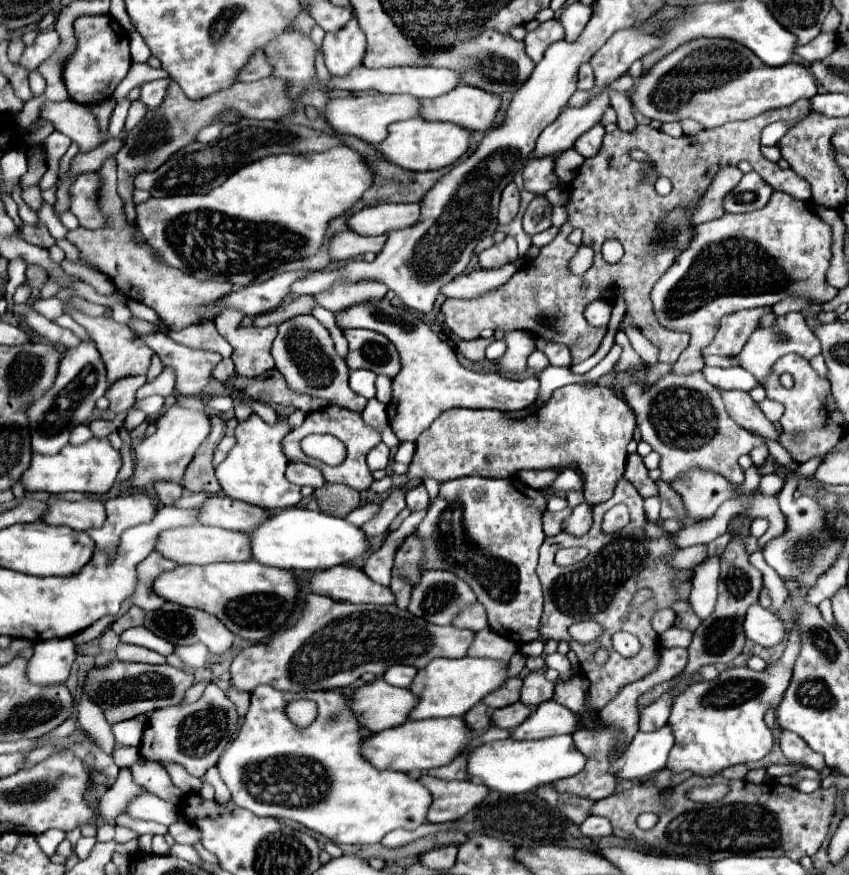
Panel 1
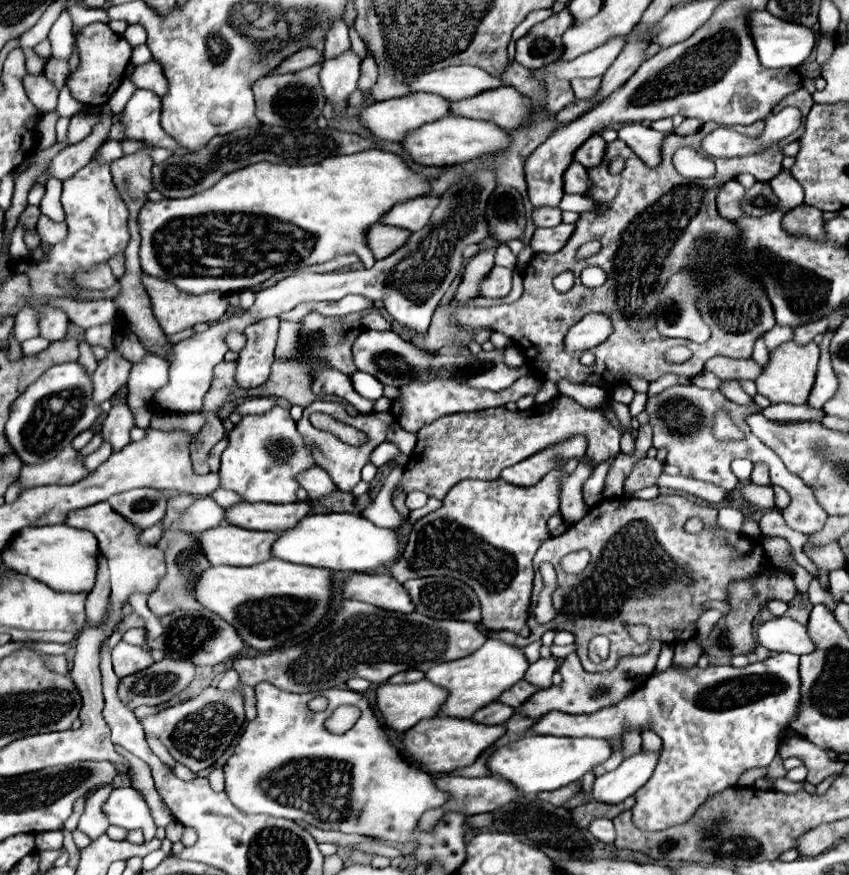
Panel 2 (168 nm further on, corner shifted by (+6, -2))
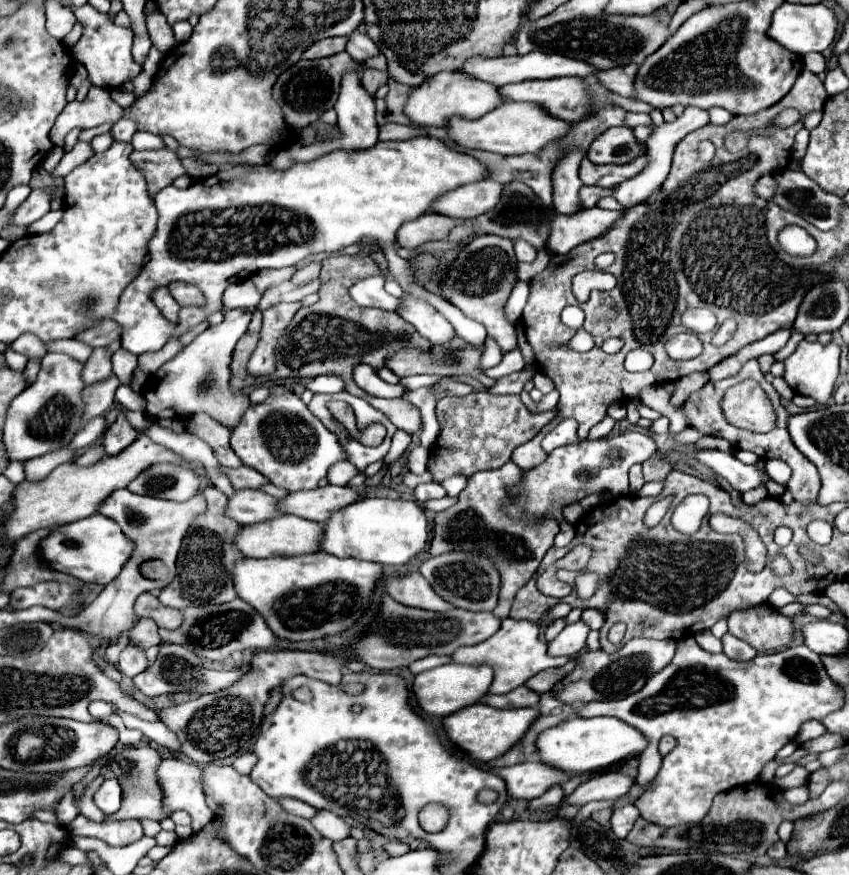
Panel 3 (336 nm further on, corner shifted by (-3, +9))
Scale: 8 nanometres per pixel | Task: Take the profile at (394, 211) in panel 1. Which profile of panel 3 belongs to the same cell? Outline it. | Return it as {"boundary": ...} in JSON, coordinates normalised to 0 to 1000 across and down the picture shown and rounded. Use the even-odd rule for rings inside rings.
{"boundary":[[[577,205],[544,211],[530,221],[523,221],[511,234],[506,234],[509,243],[521,243],[525,248],[554,250],[580,239],[591,221],[591,211]]]}

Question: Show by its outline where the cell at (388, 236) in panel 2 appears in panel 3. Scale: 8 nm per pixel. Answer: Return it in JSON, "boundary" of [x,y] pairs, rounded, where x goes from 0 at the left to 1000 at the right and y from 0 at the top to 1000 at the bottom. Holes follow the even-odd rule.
{"boundary":[[[499,243],[497,248],[481,253],[478,257],[473,257],[473,262],[469,262],[466,278],[481,287],[488,287],[490,282],[504,275],[525,273],[528,266],[537,257],[544,257],[544,255],[547,255],[544,250],[530,250],[530,248],[514,246],[514,243]]]}

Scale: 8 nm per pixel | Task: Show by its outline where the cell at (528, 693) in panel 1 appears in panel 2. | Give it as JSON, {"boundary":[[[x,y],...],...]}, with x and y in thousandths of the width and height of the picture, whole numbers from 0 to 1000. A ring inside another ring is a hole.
{"boundary":[[[647,750],[647,752],[635,752],[633,757],[623,759],[618,777],[625,782],[633,782],[635,786],[647,786],[649,784],[649,773],[656,766],[656,752]]]}

